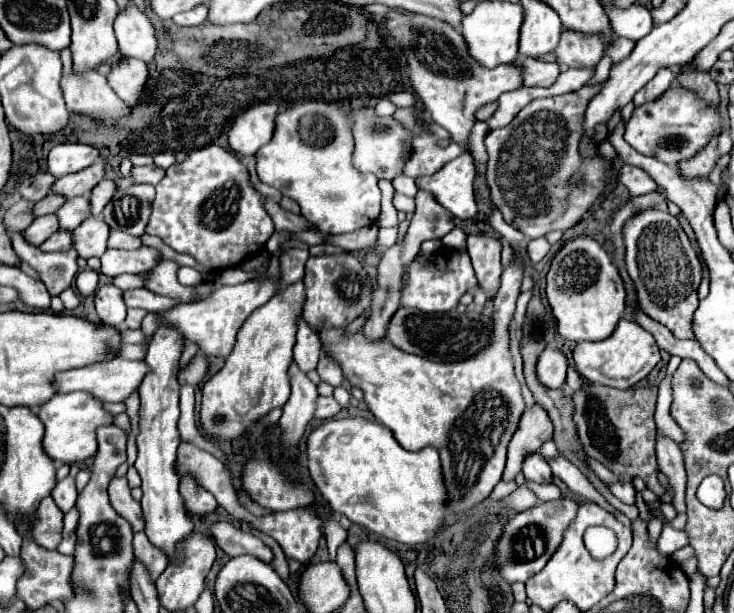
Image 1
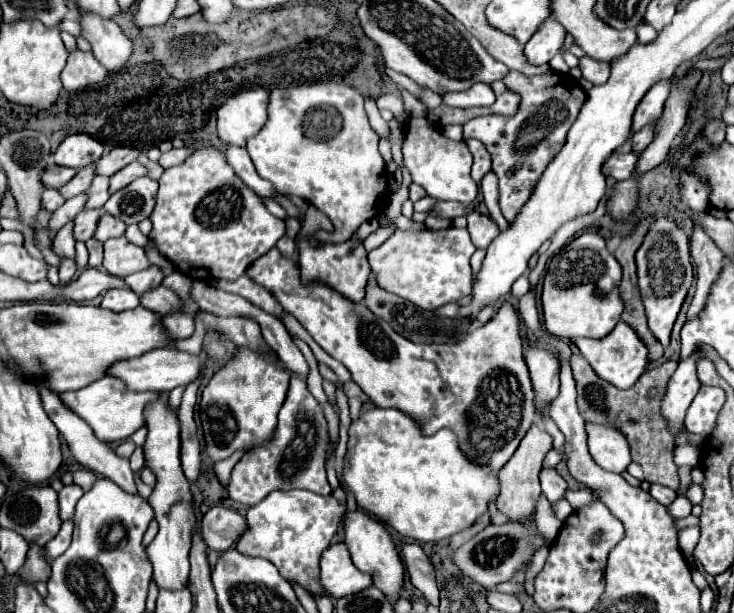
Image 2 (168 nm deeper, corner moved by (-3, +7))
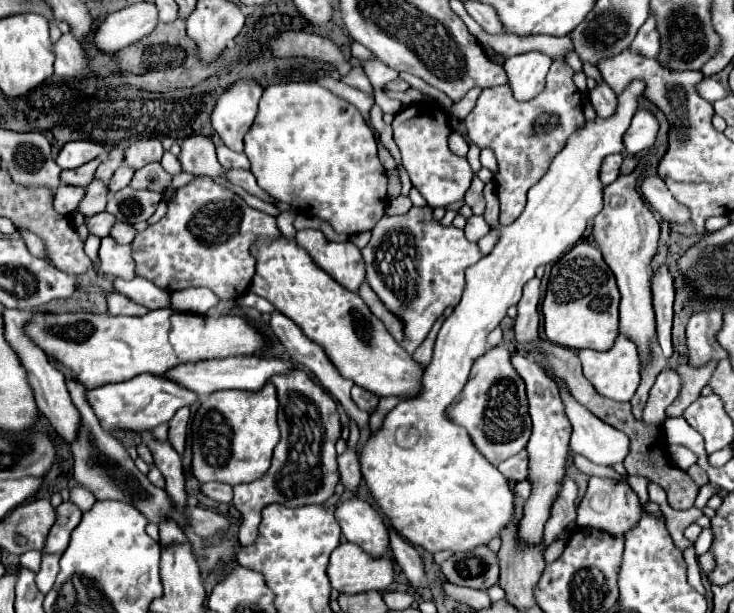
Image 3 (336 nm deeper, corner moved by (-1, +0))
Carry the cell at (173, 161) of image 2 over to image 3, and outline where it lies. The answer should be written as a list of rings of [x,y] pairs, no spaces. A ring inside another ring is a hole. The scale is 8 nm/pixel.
[[[191,135],[185,139],[185,147],[179,155],[183,171],[195,175],[223,177],[225,169],[215,157],[215,141],[205,135]]]

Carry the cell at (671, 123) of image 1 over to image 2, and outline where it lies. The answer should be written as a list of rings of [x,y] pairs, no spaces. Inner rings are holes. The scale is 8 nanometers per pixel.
[[[657,122],[653,126],[645,126],[645,130],[637,130],[637,134],[633,134],[633,152],[643,152],[653,142],[655,130]]]

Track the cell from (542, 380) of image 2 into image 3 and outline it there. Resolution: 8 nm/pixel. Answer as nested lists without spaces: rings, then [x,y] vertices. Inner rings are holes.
[[[513,355],[511,363],[519,377],[527,385],[527,397],[529,397],[529,415],[533,419],[533,435],[527,443],[529,453],[529,481],[531,481],[531,495],[523,505],[523,517],[517,523],[517,539],[523,541],[523,545],[537,545],[543,539],[543,525],[551,513],[551,505],[555,503],[561,481],[565,477],[567,459],[569,459],[569,437],[571,437],[571,423],[567,421],[557,383],[551,381],[551,377],[545,375],[545,371],[531,361],[527,355]]]

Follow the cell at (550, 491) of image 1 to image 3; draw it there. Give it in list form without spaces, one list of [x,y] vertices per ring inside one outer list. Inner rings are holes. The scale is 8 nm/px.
[[[591,477],[589,489],[577,509],[577,525],[625,537],[639,523],[639,517],[643,515],[641,509],[643,507],[639,503],[639,497],[633,493],[627,481],[615,481],[611,477]]]

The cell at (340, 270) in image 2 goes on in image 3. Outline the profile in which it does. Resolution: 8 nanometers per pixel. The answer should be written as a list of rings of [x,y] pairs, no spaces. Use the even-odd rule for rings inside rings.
[[[301,229],[295,235],[297,243],[311,253],[313,261],[325,269],[337,283],[349,291],[357,291],[365,281],[365,265],[361,251],[351,243],[327,241],[319,229]]]

